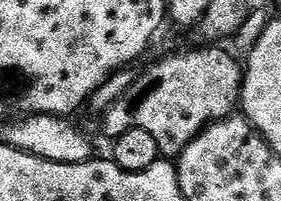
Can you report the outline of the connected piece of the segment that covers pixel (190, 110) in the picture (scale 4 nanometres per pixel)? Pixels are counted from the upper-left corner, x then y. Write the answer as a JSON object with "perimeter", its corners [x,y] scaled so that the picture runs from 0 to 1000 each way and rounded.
{"perimeter":[[[683,239],[673,259],[641,259],[630,279],[598,279],[587,299],[569,299],[559,318],[541,318],[516,348],[502,378],[488,373],[473,393],[470,418],[456,433],[423,488],[402,507],[391,532],[367,542],[356,597],[356,637],[388,677],[388,701],[413,701],[434,667],[448,667],[448,647],[520,647],[548,687],[548,706],[562,706],[562,746],[573,781],[584,786],[633,786],[662,746],[662,726],[676,726],[676,706],[690,706],[690,687],[705,687],[705,667],[726,652],[747,617],[769,612],[776,597],[804,597],[815,577],[843,552],[854,512],[854,433],[868,423],[868,363],[861,353],[858,303],[840,303],[819,264],[797,239]]]}

